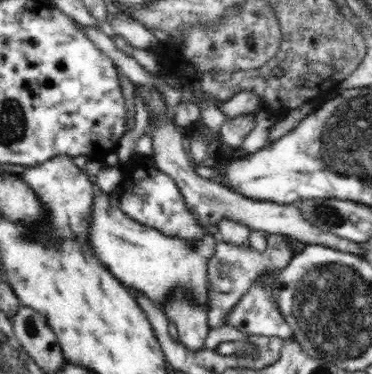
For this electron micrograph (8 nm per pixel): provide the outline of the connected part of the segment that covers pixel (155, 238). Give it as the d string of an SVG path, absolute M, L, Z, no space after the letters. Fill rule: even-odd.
M96 187L93 197L92 225L89 242L95 256L111 270L113 276L129 291L137 290L149 296L162 310L162 303L175 290L189 292L197 304L208 310L207 262L214 254L217 235L211 231L201 241L185 241L171 235L163 235L129 218L123 211L109 204L109 194Z

